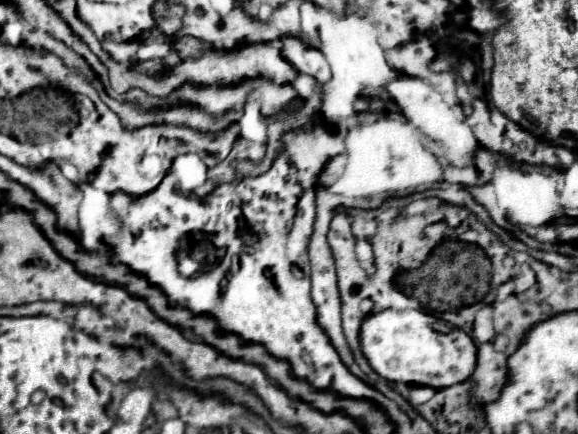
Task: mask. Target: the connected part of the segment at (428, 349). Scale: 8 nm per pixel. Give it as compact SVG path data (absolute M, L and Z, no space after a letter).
M413 309L371 313L363 319L359 329L361 351L371 369L387 381L427 385L433 389L461 383L475 369L477 347L463 329L451 327L447 333L441 333L433 327L435 323L437 317Z

